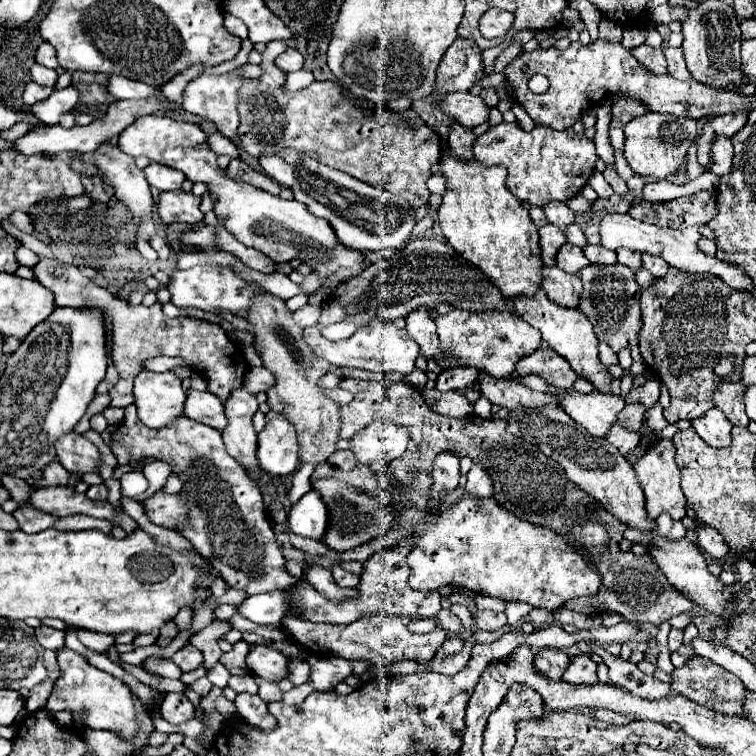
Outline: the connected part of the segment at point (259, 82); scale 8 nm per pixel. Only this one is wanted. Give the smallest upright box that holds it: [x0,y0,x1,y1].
[241,41,441,207]

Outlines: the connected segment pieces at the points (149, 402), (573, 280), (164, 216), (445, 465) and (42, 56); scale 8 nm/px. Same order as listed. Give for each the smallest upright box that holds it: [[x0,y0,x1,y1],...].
[[133,369,185,429],[541,267,581,307],[157,191,203,223],[433,455,459,501],[35,43,59,69]]

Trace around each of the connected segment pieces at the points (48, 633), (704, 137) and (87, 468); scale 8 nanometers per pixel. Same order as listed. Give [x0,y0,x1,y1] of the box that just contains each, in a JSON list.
[[35,627,65,651],[697,111,747,171],[57,433,103,475]]

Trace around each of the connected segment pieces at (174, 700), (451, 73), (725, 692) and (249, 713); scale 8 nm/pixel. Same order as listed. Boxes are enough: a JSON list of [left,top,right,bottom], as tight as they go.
[[161,693,193,725],[437,37,483,93],[671,656,743,715],[235,693,275,727]]

